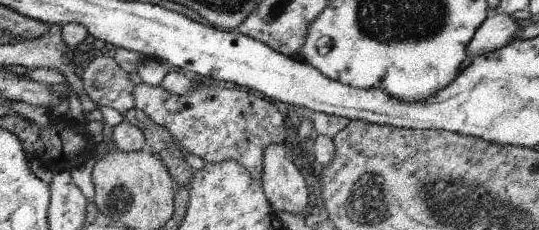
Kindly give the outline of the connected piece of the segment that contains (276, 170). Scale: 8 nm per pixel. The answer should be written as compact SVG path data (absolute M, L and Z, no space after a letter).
M286 138L264 149L263 189L274 212L302 213L308 202L307 182L294 161L286 154Z

